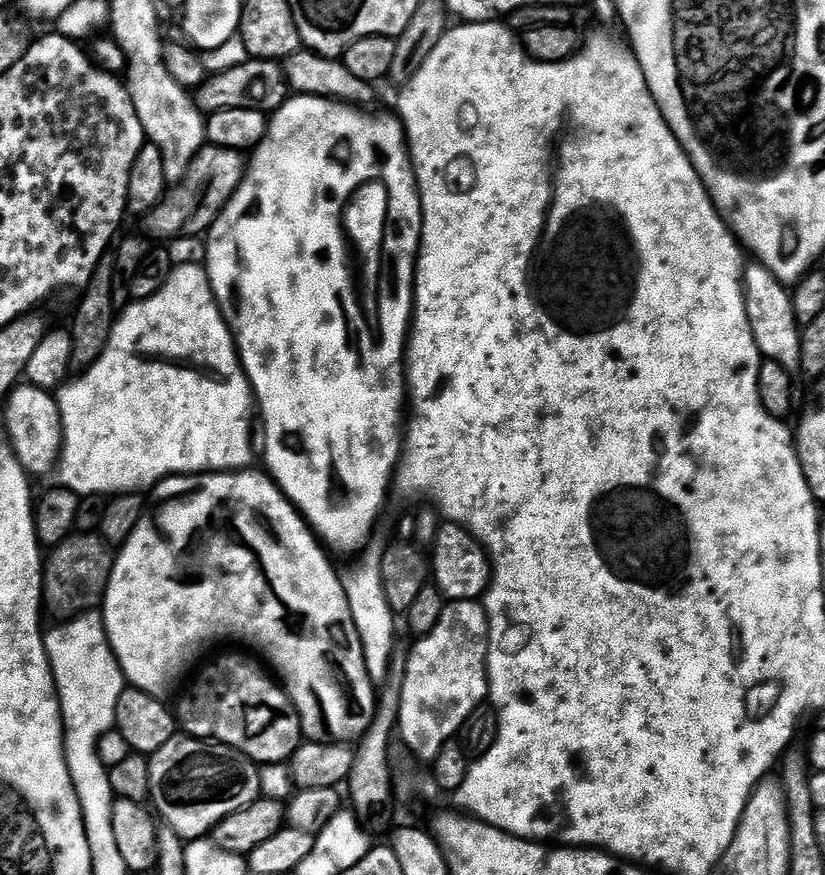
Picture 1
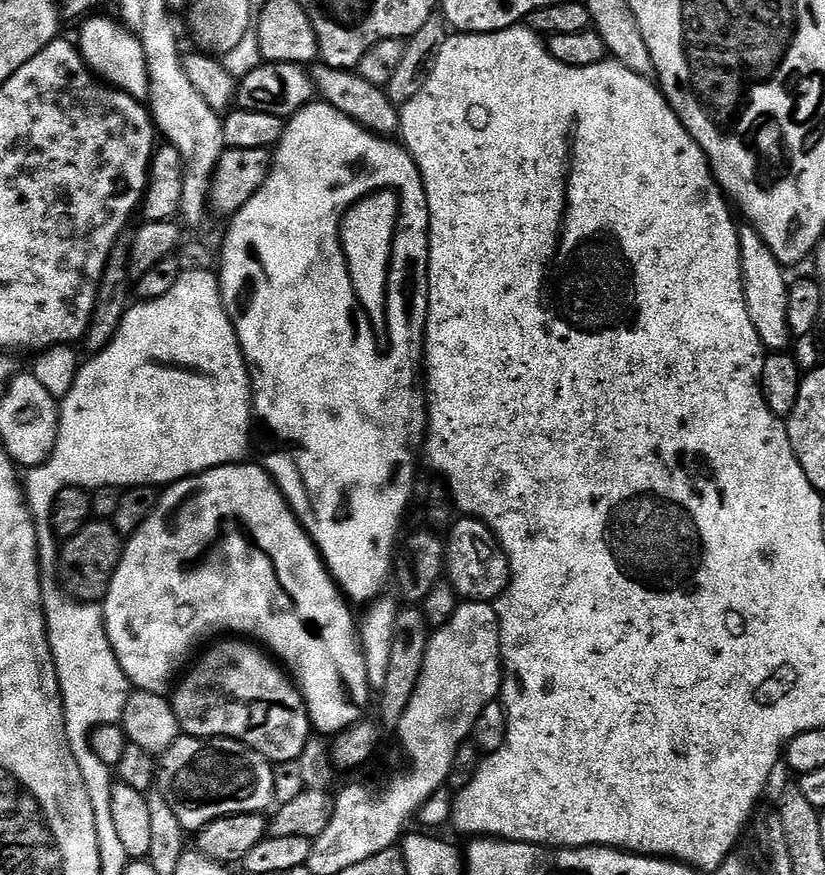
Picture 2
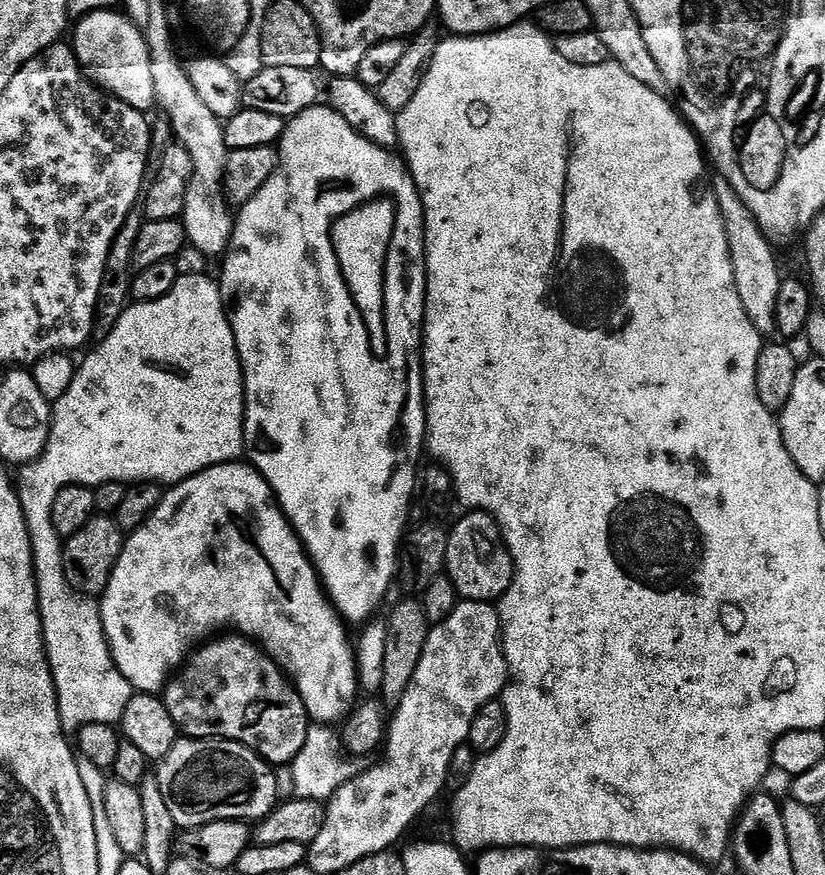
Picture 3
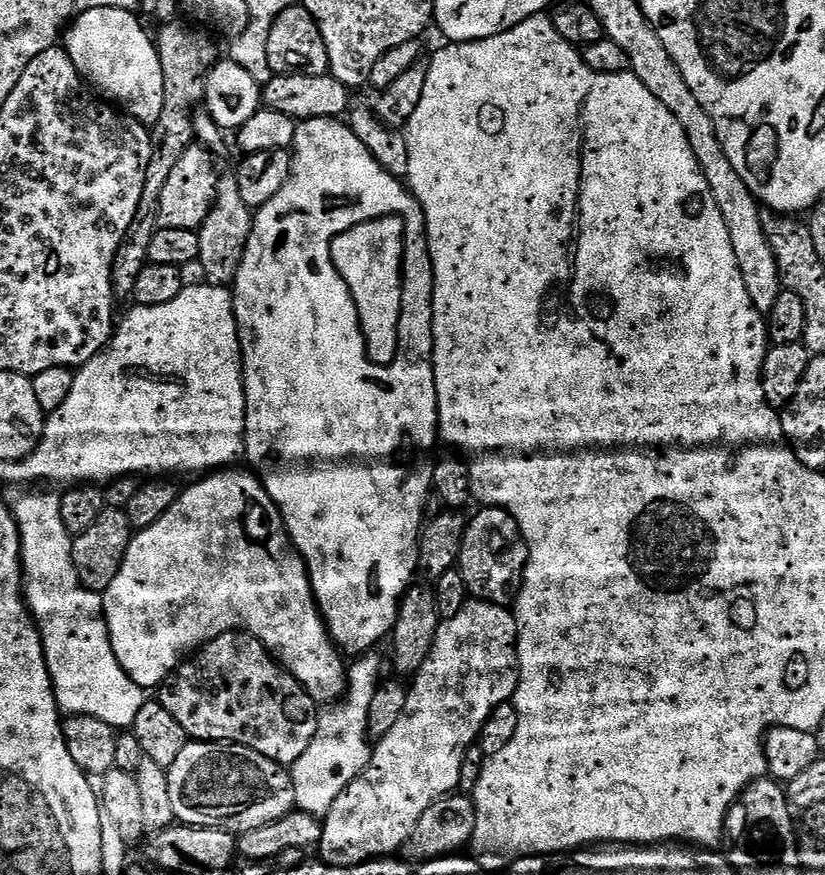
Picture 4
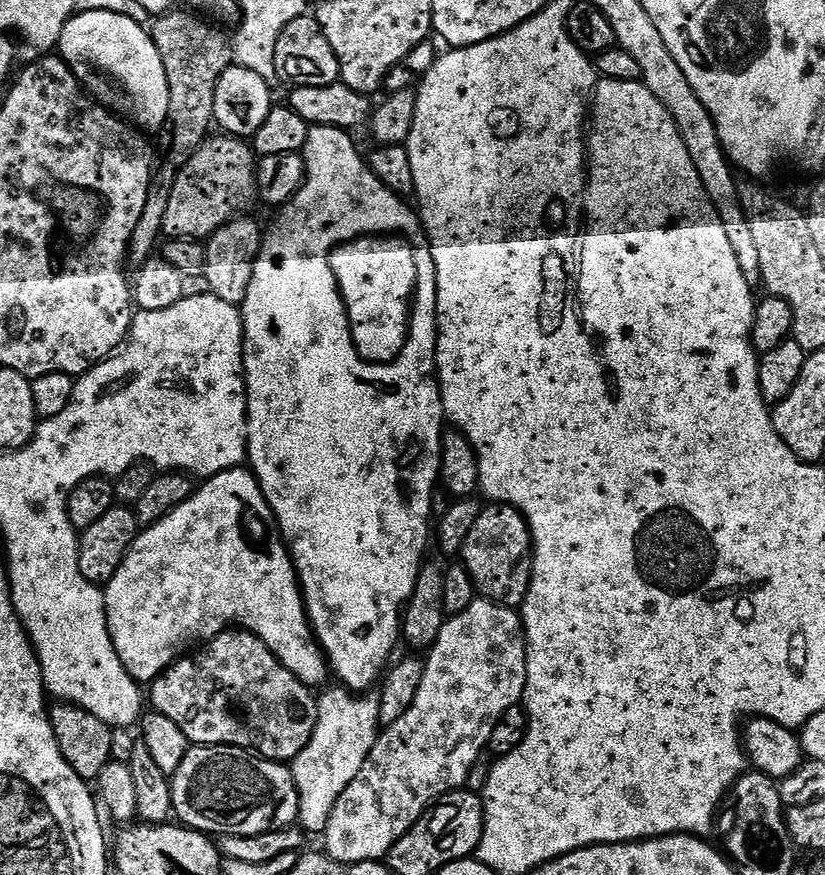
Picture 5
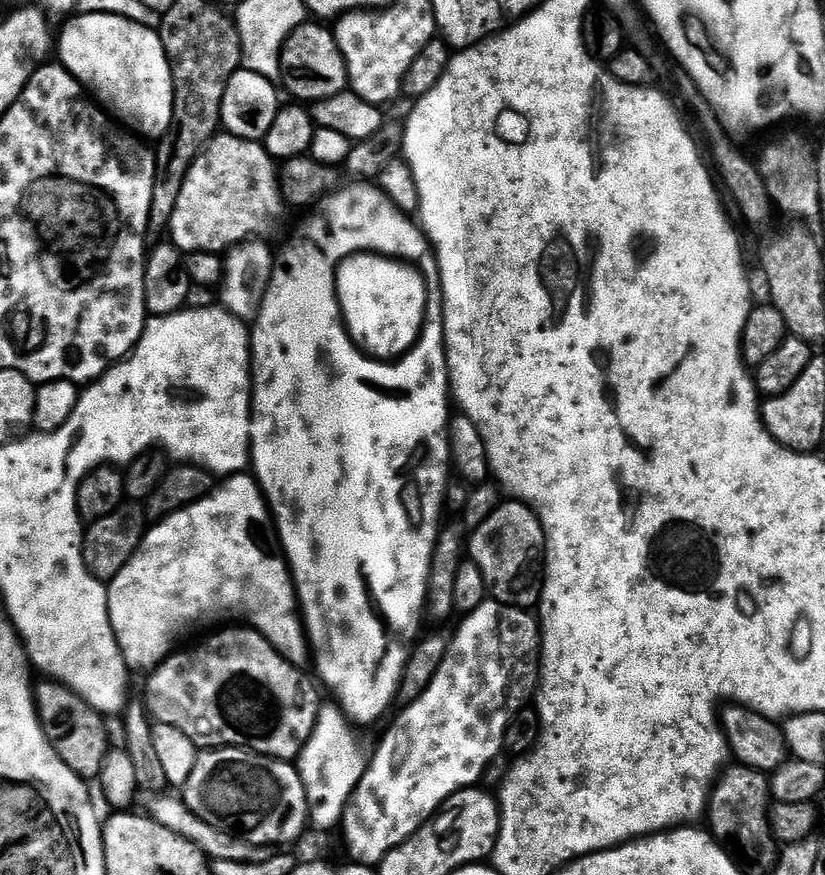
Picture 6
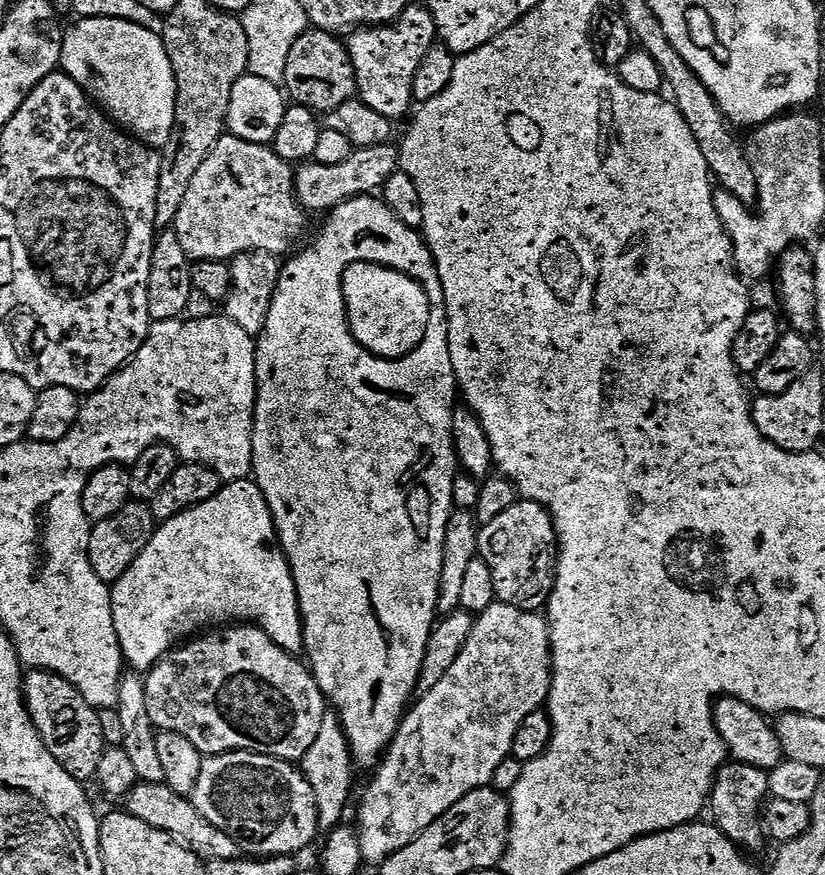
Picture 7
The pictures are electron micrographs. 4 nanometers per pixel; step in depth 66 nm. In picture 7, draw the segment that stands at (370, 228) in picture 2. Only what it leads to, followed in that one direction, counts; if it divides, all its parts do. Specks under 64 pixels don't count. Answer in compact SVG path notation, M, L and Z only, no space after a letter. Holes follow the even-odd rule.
M384 260L348 261L339 274L339 285L348 294L358 344L370 354L416 354L423 348L432 321L428 281Z

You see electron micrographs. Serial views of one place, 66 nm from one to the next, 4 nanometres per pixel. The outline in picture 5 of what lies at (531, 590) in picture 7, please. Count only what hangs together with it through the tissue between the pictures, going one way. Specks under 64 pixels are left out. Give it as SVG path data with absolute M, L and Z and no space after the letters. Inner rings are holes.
M489 503L474 522L474 530L466 534L462 563L483 599L519 609L532 581L532 531L524 515L508 504Z

